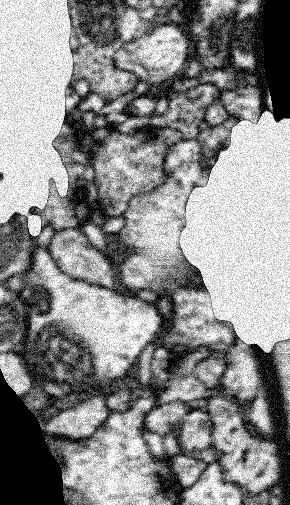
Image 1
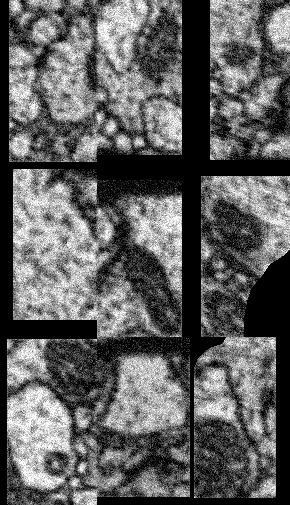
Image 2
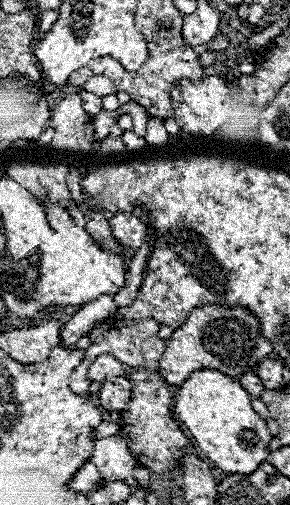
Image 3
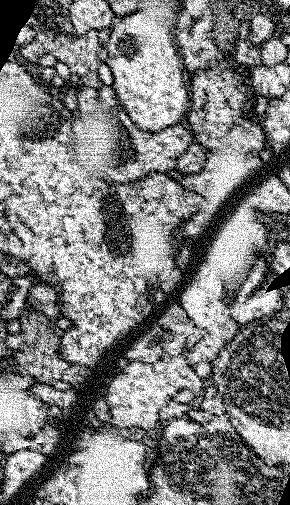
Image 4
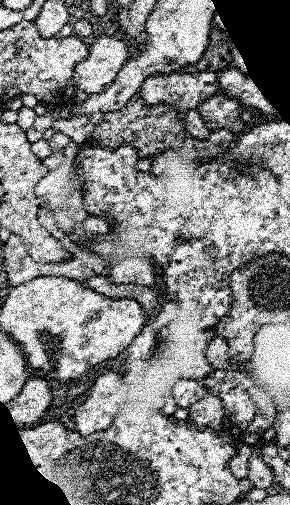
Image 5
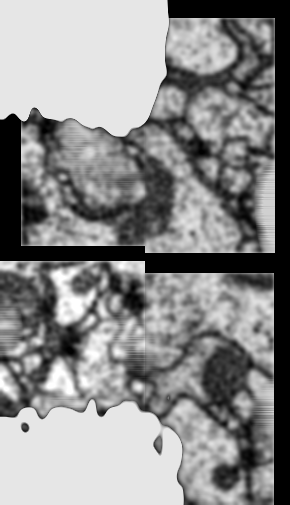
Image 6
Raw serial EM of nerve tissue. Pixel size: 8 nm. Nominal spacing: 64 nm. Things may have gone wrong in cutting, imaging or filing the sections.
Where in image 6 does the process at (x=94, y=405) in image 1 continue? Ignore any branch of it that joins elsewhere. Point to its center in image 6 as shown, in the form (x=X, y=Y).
(x=166, y=103)

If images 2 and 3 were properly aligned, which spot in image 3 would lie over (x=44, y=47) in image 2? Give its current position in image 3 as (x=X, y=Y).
(x=118, y=413)

